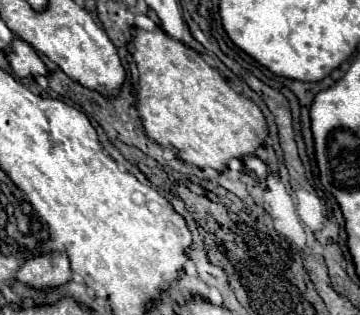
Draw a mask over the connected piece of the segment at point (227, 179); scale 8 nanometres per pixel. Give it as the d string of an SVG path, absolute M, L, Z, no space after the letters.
M229 165L225 170L219 173L216 179L217 183L226 190L235 194L241 200L246 202L246 204L249 203L251 197L249 197L249 193L247 193L246 186L240 181L243 166L239 168L239 173L229 173L228 168Z

